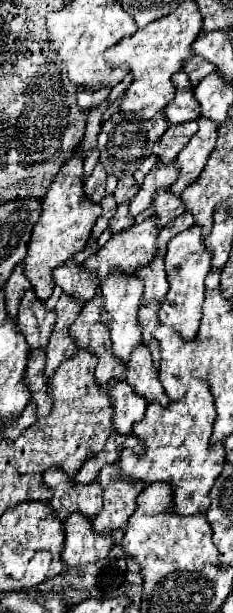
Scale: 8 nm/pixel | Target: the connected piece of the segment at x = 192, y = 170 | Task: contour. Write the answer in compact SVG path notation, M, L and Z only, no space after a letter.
M199 118L197 122L199 122L197 134L189 140L189 144L179 152L179 156L175 160L179 164L177 182L171 186L171 192L175 196L181 196L181 192L199 178L211 150L215 148L215 140L217 140L215 126L211 126L211 122L207 118Z

